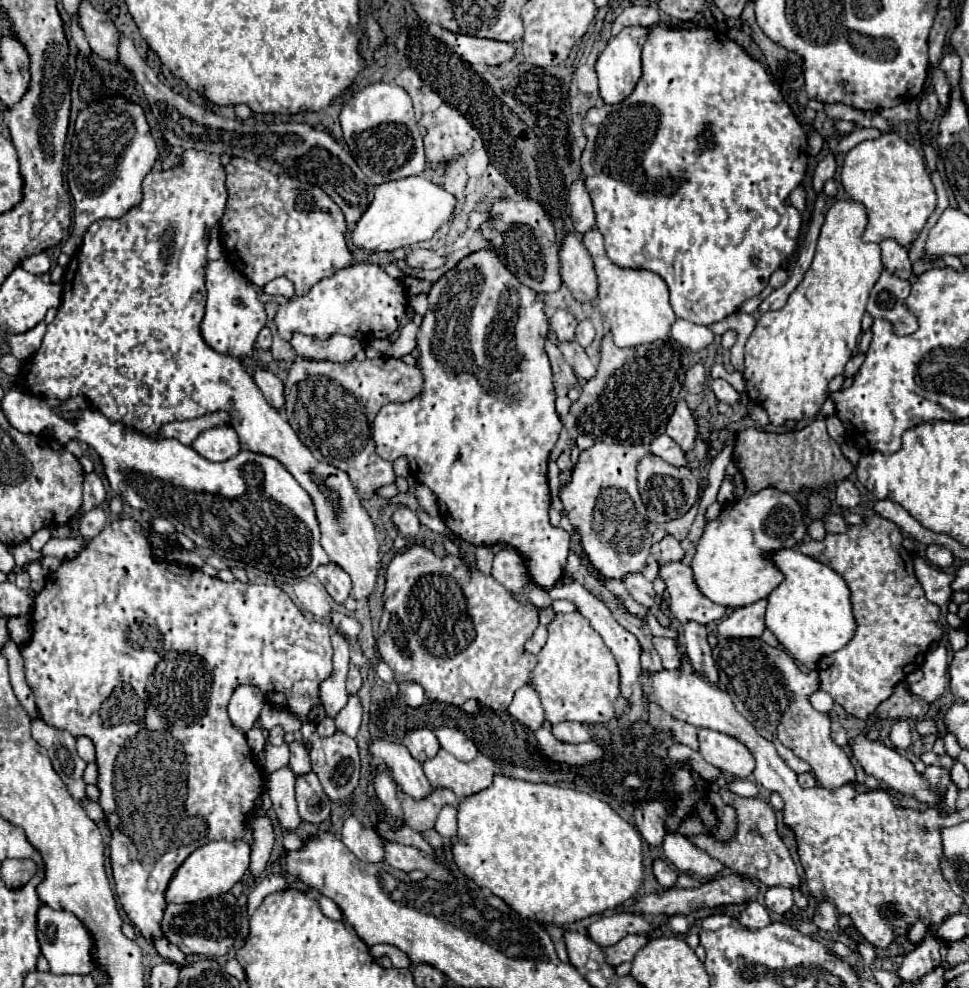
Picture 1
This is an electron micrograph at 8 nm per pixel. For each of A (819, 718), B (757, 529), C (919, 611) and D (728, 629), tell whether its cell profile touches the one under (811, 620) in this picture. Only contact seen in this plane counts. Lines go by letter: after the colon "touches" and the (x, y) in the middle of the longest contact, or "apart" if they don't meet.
A: touches (789, 653)
B: touches (778, 568)
C: touches (850, 599)
D: touches (765, 613)

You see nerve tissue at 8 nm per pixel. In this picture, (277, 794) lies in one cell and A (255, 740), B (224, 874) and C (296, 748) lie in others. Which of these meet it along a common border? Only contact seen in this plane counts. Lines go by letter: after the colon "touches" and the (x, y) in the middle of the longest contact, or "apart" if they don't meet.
A: apart
B: apart
C: touches (292, 770)

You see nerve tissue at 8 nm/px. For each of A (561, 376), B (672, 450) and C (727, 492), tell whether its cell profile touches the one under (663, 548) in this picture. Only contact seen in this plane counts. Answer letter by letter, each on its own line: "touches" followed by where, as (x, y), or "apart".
A: apart
B: apart
C: apart

